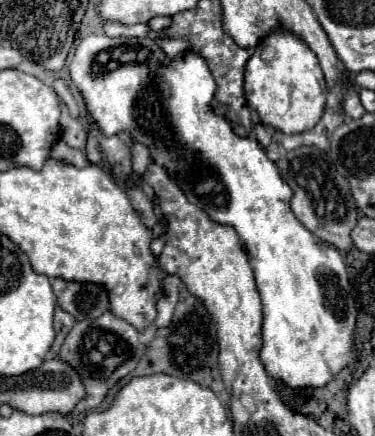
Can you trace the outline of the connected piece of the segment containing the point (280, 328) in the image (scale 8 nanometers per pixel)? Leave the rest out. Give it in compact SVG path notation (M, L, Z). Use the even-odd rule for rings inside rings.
M88 35L76 47L76 55L70 63L70 77L80 89L88 113L92 113L98 121L104 135L110 137L126 133L146 145L150 157L168 171L190 203L204 209L212 221L230 225L236 231L242 249L248 255L256 289L262 299L264 345L260 359L266 371L292 389L324 387L334 373L356 357L352 345L356 307L350 297L346 265L338 249L320 245L320 241L294 217L290 209L292 187L280 177L278 167L268 159L264 147L252 137L236 135L230 121L216 113L212 107L216 81L206 65L206 59L196 51L182 51L174 59L166 61L166 53L160 43L150 37ZM128 51L132 51L132 61L122 63L122 55Z

